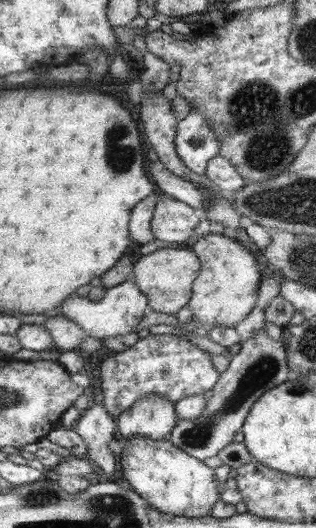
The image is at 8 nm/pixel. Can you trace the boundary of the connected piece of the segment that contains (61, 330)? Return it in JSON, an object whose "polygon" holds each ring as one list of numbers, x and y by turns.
{"polygon":[[61,315,47,318,43,326,53,337,54,345,60,352,77,351,83,339,89,336,77,321]]}

